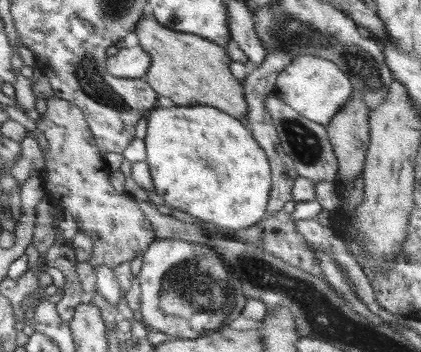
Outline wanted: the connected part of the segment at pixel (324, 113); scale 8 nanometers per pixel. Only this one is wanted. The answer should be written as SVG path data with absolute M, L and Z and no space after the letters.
M294 56L276 80L272 94L293 110L313 122L327 126L328 122L347 105L353 94L352 81L340 70L336 63L317 56Z

